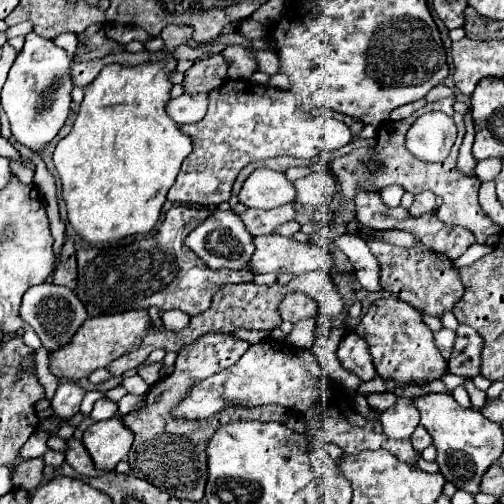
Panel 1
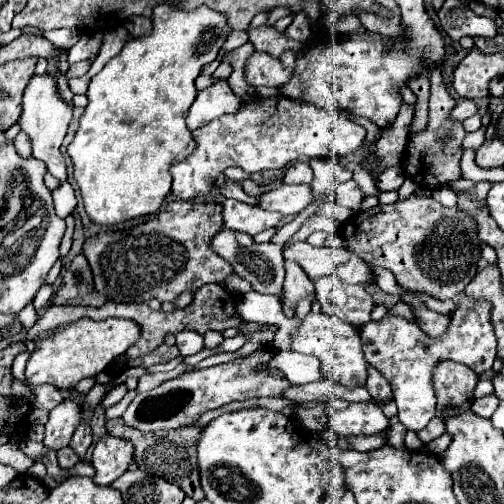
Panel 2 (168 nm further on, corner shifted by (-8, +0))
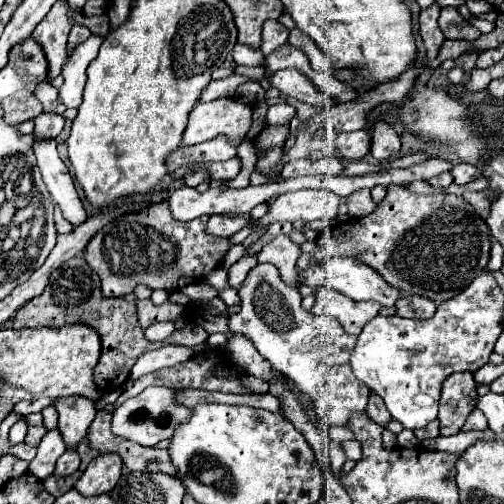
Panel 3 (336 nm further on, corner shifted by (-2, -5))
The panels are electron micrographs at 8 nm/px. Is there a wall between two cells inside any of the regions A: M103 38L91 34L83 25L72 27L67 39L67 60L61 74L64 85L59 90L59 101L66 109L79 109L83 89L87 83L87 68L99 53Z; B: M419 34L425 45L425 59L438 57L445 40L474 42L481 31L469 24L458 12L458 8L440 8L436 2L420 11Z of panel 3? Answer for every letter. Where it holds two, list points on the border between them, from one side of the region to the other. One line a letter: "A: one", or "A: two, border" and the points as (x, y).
A: two, border (91, 34), (78, 44), (68, 56)
B: two, border (441, 8), (437, 24), (445, 39)

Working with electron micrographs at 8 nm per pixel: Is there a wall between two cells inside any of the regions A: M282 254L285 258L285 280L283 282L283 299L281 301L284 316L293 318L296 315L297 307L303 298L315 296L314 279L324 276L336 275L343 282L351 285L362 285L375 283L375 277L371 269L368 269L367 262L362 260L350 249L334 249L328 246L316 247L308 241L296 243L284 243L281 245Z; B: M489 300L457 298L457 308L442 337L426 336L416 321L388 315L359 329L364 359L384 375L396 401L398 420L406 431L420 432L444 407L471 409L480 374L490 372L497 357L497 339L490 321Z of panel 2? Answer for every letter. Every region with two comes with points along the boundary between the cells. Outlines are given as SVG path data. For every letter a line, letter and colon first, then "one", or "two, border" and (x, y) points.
A: two, border (285, 261), (294, 261), (312, 281)
B: two, border (479, 376), (463, 363), (451, 359), (441, 359), (432, 368), (430, 378), (438, 413)

